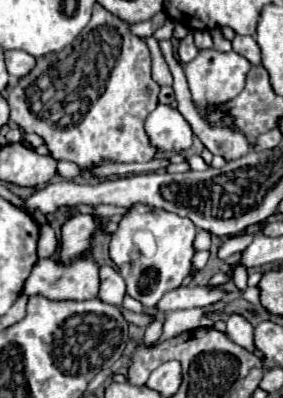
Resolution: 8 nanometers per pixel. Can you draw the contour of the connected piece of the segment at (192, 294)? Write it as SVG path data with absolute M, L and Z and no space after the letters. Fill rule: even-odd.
M180 286L176 290L166 292L160 302L156 304L158 310L170 312L170 310L184 310L184 308L196 308L196 306L208 306L216 300L220 300L224 294L224 288L208 288L208 286Z

